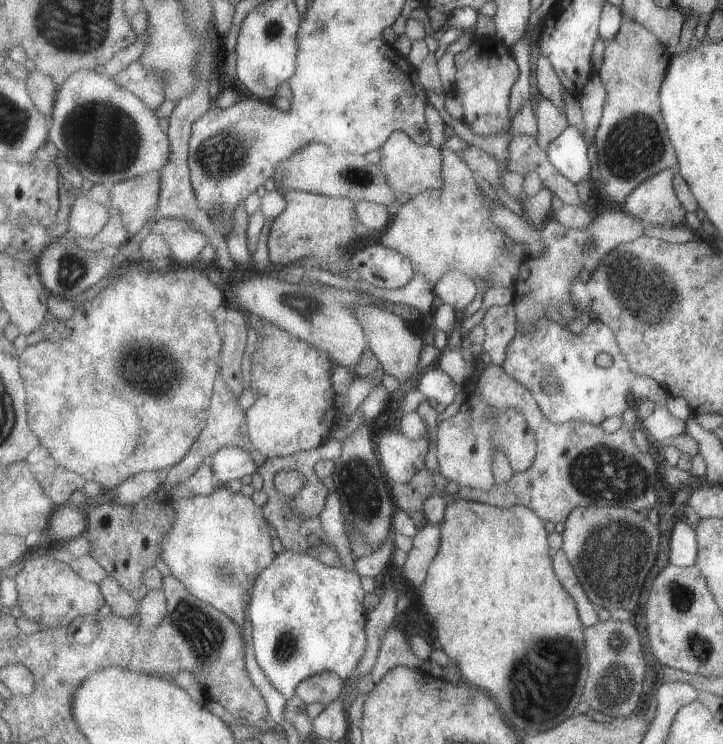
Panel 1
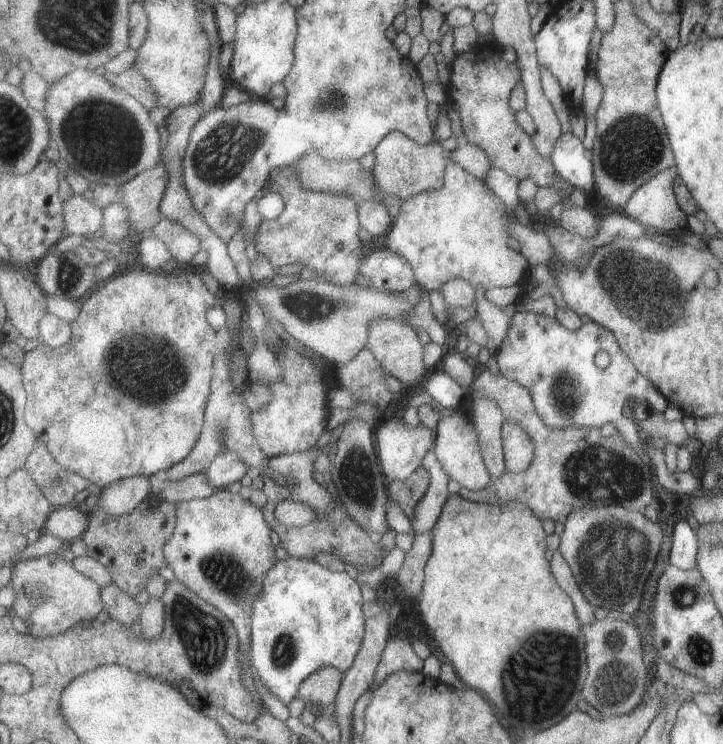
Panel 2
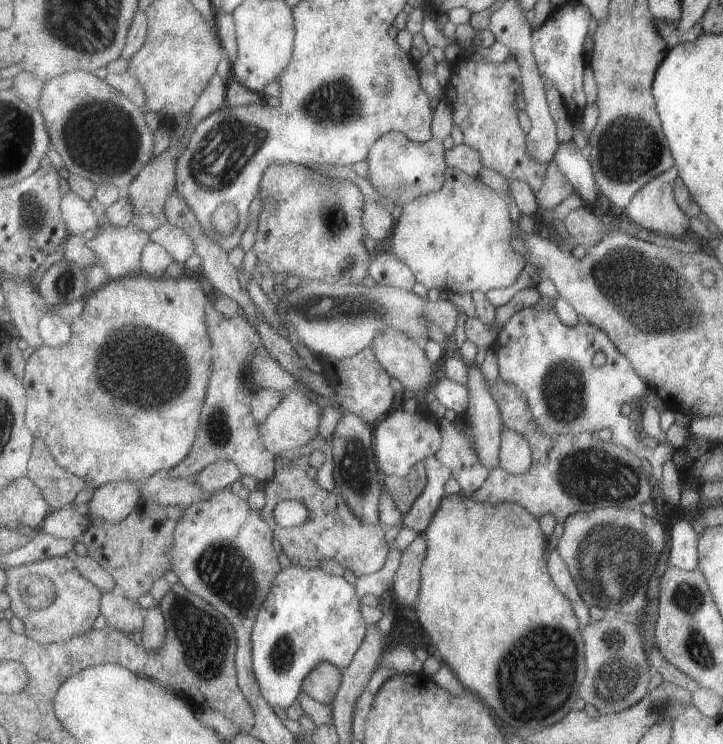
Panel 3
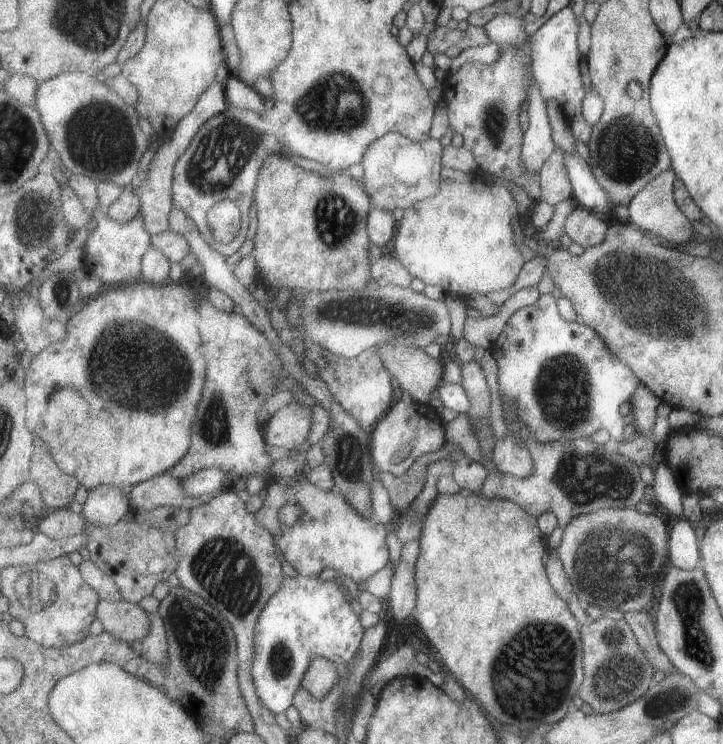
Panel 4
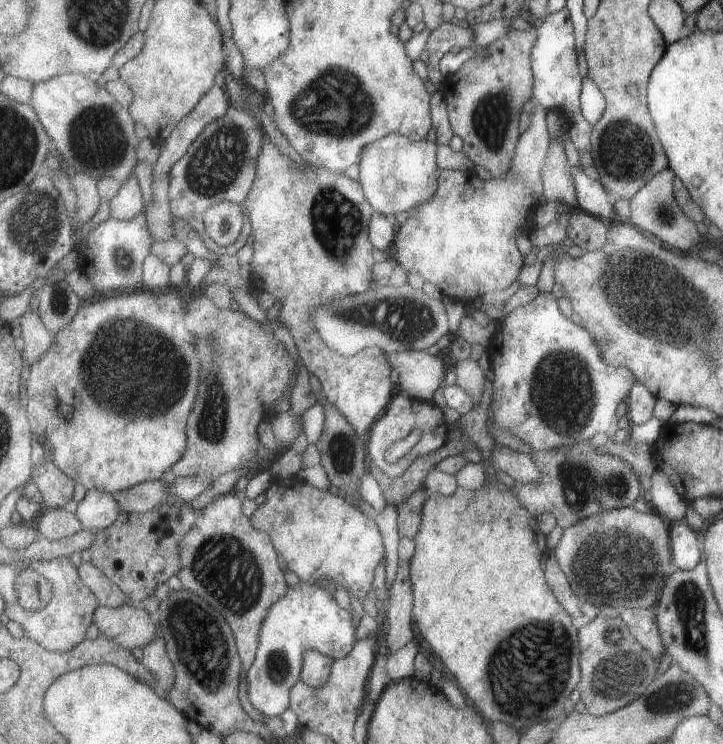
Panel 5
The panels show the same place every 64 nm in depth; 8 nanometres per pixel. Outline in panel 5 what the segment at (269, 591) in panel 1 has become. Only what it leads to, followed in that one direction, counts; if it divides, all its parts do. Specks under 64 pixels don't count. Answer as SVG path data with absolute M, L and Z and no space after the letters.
M299 582L297 588L279 600L263 624L257 662L247 674L247 696L255 710L263 716L281 716L291 708L291 694L303 674L305 652L319 650L335 660L341 660L357 646L357 618L351 610L343 610L333 598L333 586Z

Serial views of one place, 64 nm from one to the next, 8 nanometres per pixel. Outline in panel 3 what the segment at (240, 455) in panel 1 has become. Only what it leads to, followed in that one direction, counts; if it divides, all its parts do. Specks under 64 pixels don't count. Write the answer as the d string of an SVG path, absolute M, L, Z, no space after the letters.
M219 460L217 464L205 468L197 476L197 484L205 492L217 494L217 492L221 492L225 488L231 488L231 484L237 482L237 480L241 480L241 478L243 478L243 472L239 470L239 466L235 462Z

